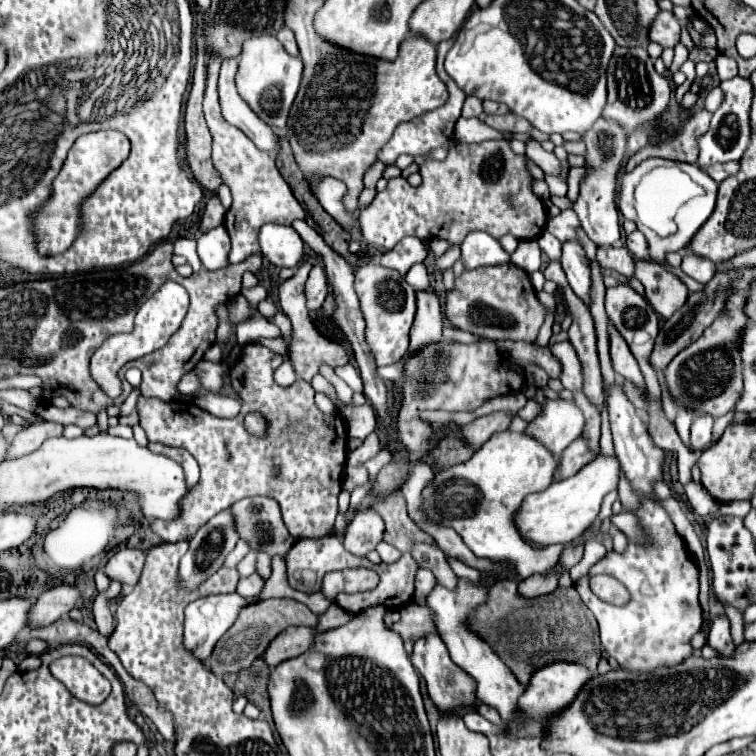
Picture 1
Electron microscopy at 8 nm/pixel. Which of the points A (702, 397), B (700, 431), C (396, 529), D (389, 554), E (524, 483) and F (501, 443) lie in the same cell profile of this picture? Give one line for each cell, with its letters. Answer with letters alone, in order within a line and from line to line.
A
B
C
D
E F

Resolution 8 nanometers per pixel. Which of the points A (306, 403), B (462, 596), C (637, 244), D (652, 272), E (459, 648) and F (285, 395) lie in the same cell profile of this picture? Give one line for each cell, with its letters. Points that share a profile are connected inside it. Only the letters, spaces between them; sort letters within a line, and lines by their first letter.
A F
B E
C
D

